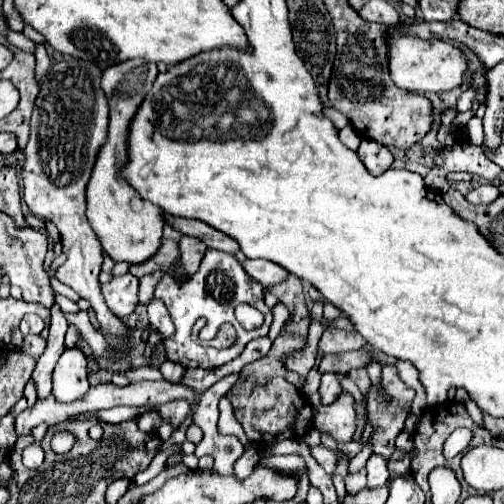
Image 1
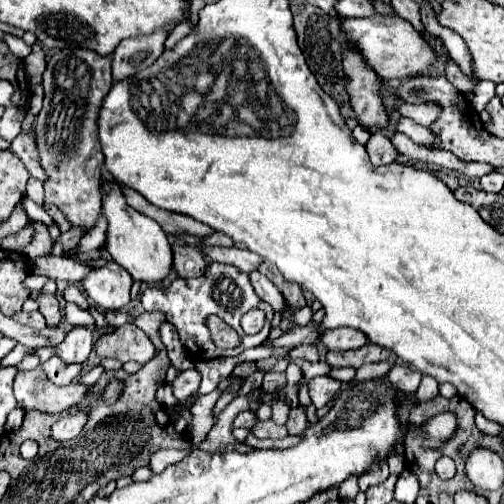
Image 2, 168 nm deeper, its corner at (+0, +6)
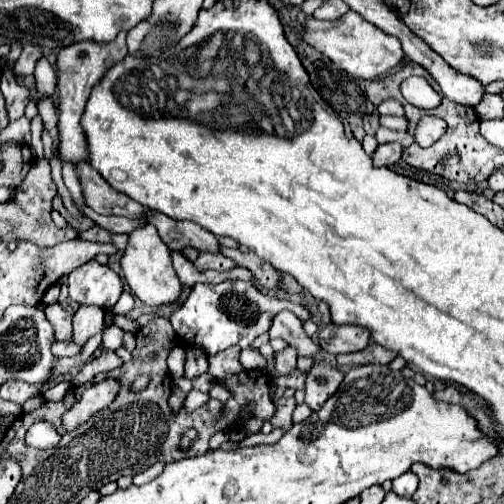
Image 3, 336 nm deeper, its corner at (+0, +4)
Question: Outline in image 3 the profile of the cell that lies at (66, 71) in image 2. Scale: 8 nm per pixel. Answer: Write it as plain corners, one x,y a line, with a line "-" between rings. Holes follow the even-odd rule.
120,31
120,35
112,43
72,43
64,47
58,53
56,61
56,75
58,75
58,95
60,95
60,107
58,107
58,139
60,139
60,157
64,161
84,161
88,155
86,149
86,137
80,129
80,117
84,113
88,95
92,87
102,79
102,75
118,61
126,57
126,33

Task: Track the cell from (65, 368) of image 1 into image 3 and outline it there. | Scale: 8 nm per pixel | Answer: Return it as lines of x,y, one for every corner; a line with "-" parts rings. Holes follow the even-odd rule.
80,305
74,313
74,343
84,345
104,327
104,309
96,305

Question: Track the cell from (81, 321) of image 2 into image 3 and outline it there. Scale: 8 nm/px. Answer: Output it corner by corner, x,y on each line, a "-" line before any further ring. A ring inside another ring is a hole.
115,324
104,325
102,345
109,350
117,350
122,346
123,334
124,332

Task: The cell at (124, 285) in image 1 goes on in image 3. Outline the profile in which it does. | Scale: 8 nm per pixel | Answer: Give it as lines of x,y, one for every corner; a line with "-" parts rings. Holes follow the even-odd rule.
88,261
76,267
68,275
68,287
72,301
98,307
114,305
122,295
122,279
98,261

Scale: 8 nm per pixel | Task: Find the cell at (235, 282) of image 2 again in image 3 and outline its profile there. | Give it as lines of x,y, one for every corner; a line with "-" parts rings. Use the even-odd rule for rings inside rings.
222,281
218,285
198,283
194,285
186,303
172,313
170,323
178,339
184,341
184,345
200,345
208,355
214,355
232,345
240,345
240,349
250,347
258,335
270,331
272,319
280,311
292,311
302,321
310,319
310,313
306,307
286,299
278,299
274,295
266,295
254,285
246,285
246,291
240,295
236,291
234,281

